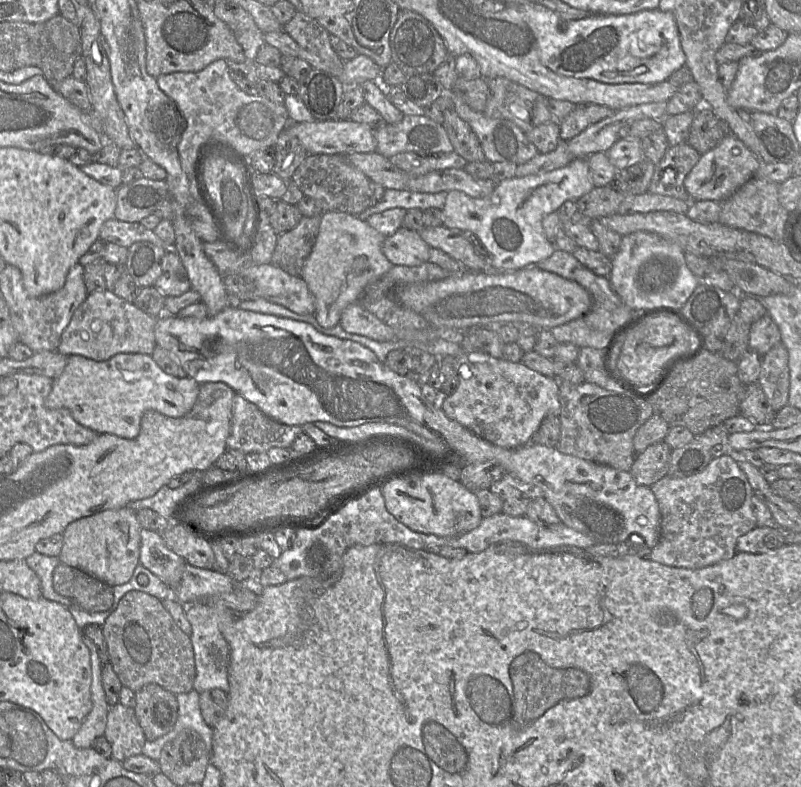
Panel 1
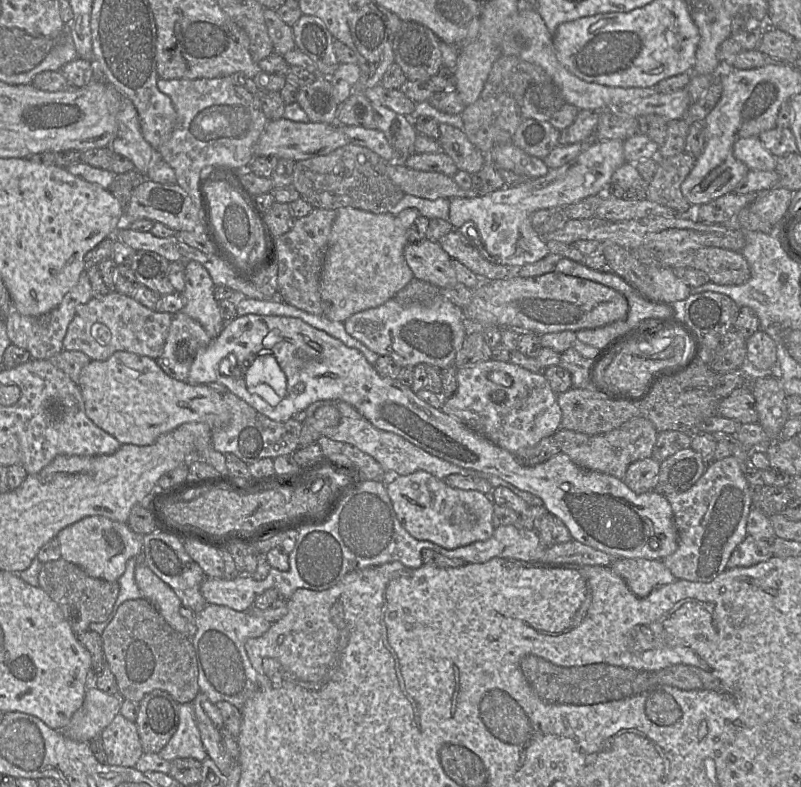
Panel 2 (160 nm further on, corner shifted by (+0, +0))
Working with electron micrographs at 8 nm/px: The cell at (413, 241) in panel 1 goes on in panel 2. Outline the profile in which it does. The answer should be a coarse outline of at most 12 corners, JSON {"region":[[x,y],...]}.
{"region":[[409,242],[414,278],[440,289],[458,284],[452,258],[438,242]]}

